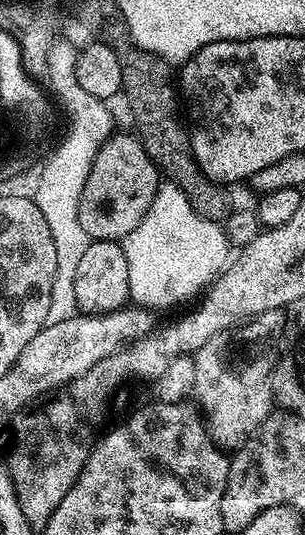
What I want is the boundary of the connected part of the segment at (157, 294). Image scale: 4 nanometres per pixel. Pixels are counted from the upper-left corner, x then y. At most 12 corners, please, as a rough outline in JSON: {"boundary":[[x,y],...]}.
{"boundary":[[173,182],[121,243],[131,300],[198,297],[229,263],[224,225]]}

